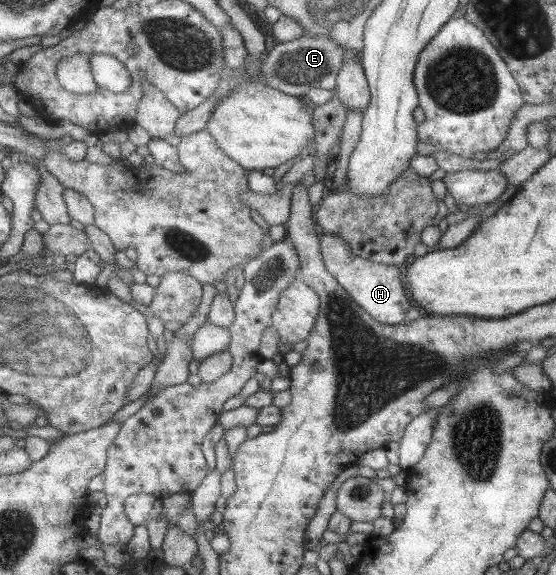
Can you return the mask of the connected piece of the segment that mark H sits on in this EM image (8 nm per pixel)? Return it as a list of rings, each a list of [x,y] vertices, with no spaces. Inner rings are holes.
[[[320,231],[320,241],[322,257],[328,271],[360,307],[379,323],[386,325],[404,323],[406,312],[413,304],[409,292],[400,279],[399,265],[384,265],[362,259],[352,253],[349,245],[341,237],[325,231]]]

